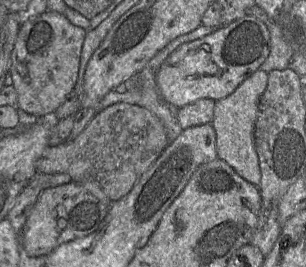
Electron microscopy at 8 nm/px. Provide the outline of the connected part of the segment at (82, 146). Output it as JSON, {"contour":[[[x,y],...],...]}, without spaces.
{"contour":[[[117,102],[99,111],[84,130],[73,140],[56,146],[48,145],[36,162],[37,173],[66,173],[71,181],[82,183],[93,180],[106,193],[111,202],[125,196],[149,169],[168,145],[166,128],[163,122],[150,110],[127,102]]]}

